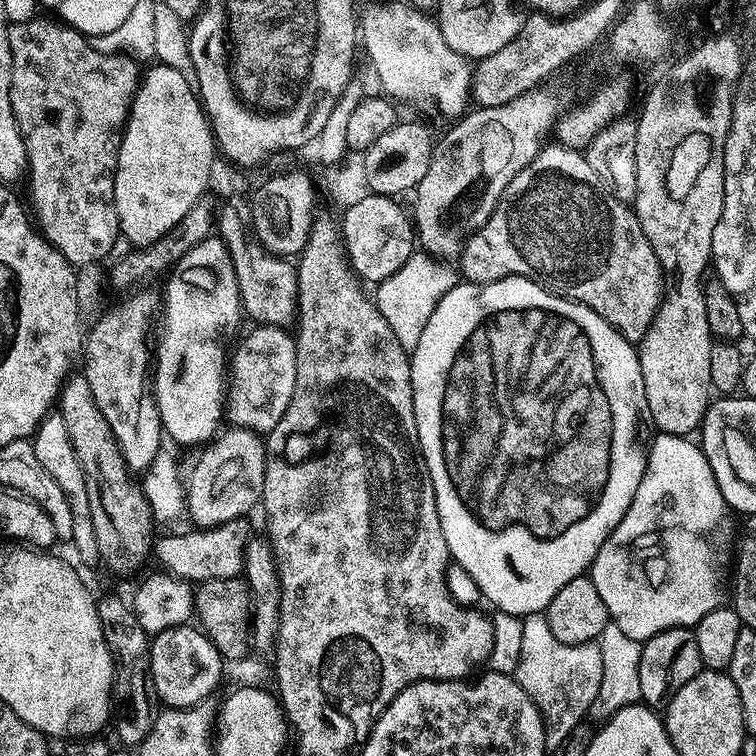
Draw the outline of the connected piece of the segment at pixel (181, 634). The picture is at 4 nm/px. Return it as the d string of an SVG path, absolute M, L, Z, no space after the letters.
M179 624L177 628L167 628L151 637L152 653L150 662L152 663L152 677L156 687L156 698L161 705L169 708L193 708L195 704L203 704L209 699L208 695L220 684L220 675L224 672L226 661L220 652L210 642L210 638L199 627Z

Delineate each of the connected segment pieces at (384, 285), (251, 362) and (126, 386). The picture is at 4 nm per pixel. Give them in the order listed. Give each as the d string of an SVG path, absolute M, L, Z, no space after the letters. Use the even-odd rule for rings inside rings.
M416 250L410 258L406 258L402 270L394 270L390 278L375 285L376 309L380 311L382 318L386 318L390 330L394 330L394 338L402 342L402 350L411 353L416 349L418 338L422 338L422 330L426 330L426 322L430 322L430 314L434 314L438 302L442 302L445 294L456 287L457 269L448 266L451 265L439 262L422 250Z
M261 324L253 327L253 332L239 341L238 354L234 356L234 396L230 398L228 412L231 423L241 428L253 428L267 434L286 414L290 398L294 394L294 382L298 374L296 341L287 327Z
M144 290L139 294L132 294L128 300L118 308L112 309L102 320L98 321L92 329L87 329L86 339L82 345L82 361L84 368L82 374L90 384L90 391L94 402L106 422L110 422L110 430L118 442L122 458L129 473L143 474L151 466L154 456L158 452L159 438L162 433L160 415L156 409L156 397L151 391L144 392L144 383L150 380L150 340L148 344L148 331L153 331L152 315L158 312L158 296L152 290Z

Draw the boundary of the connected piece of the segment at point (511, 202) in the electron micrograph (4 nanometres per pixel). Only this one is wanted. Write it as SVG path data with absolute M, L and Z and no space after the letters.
M559 142L545 143L538 155L514 174L489 220L464 245L458 268L463 279L474 284L524 276L556 296L586 305L614 326L622 338L633 342L644 339L666 293L664 268L654 254L654 246L642 234L635 211L610 191L604 177L590 166L583 151Z

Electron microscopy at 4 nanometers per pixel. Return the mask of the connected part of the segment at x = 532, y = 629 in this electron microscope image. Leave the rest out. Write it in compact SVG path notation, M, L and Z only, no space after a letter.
M533 614L531 616L523 617L522 624L524 629L520 632L520 657L516 660L516 669L514 669L514 675L516 681L522 686L522 690L526 690L526 694L533 702L538 706L540 716L544 720L544 746L545 749L555 750L562 746L562 742L567 740L572 733L581 727L585 717L587 717L590 706L594 702L594 694L598 694L598 686L602 682L602 654L600 653L599 643L593 642L590 644L563 644L558 642L558 638L554 638L554 634L550 634L550 626L548 625L547 615L544 614Z

